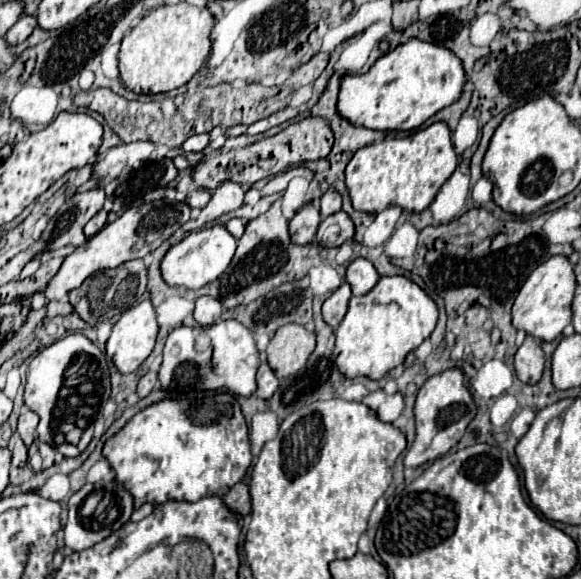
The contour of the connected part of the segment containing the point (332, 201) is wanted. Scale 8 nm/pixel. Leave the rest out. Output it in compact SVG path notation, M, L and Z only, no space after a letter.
M330 187L330 189L320 197L320 207L322 207L322 209L320 209L320 211L322 211L322 217L328 217L328 215L340 211L340 193Z

